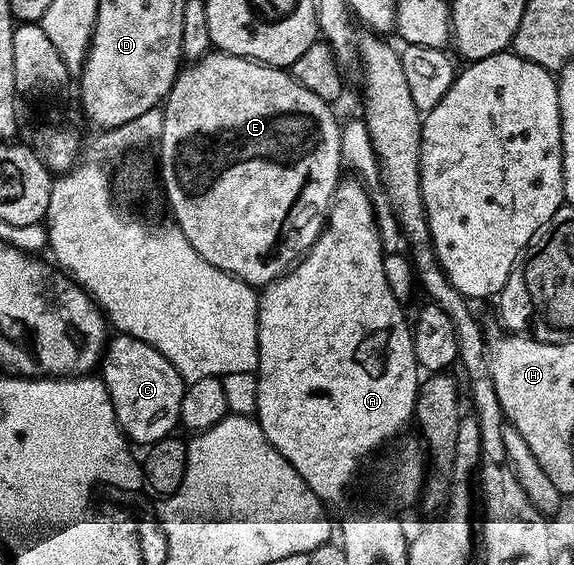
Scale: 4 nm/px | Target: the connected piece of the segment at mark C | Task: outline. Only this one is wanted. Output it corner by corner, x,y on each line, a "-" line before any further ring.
112,335
103,349
101,379
107,388
107,399
115,411
116,425
132,445
150,446
176,431
185,381
183,375
171,365
169,358
162,356
153,346
132,336

